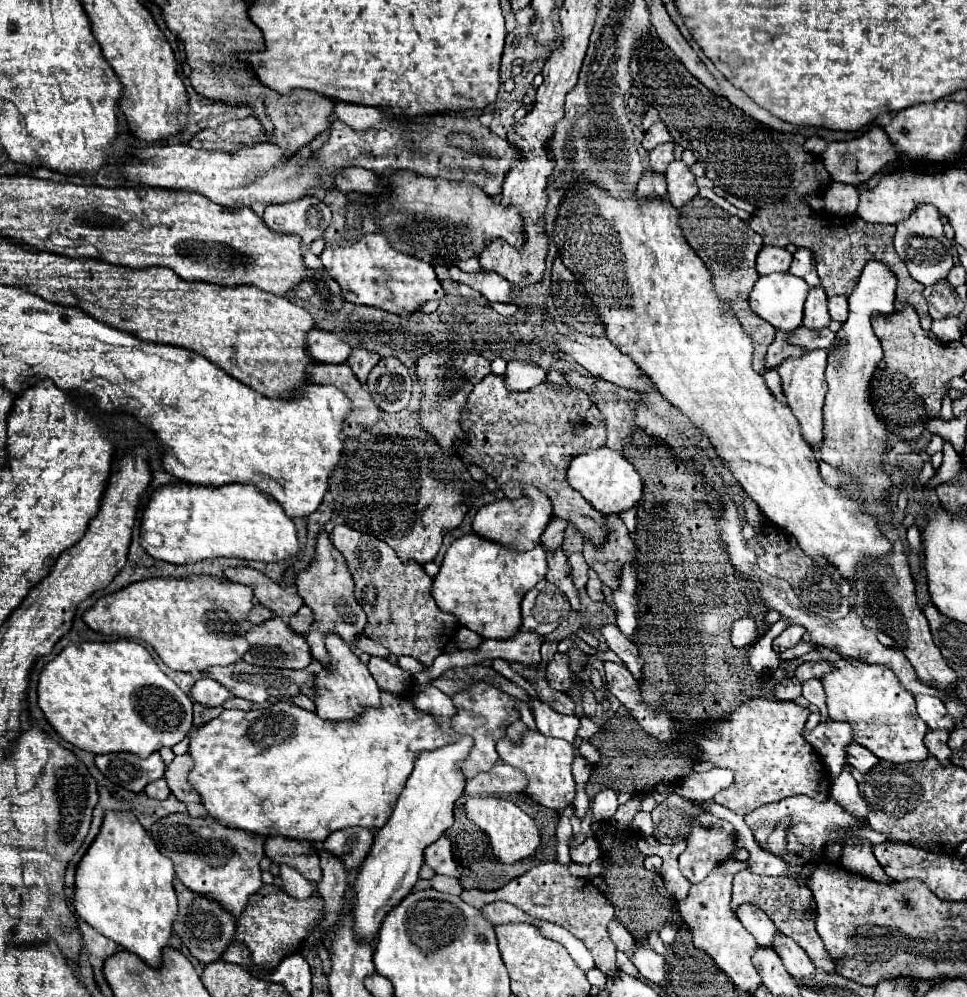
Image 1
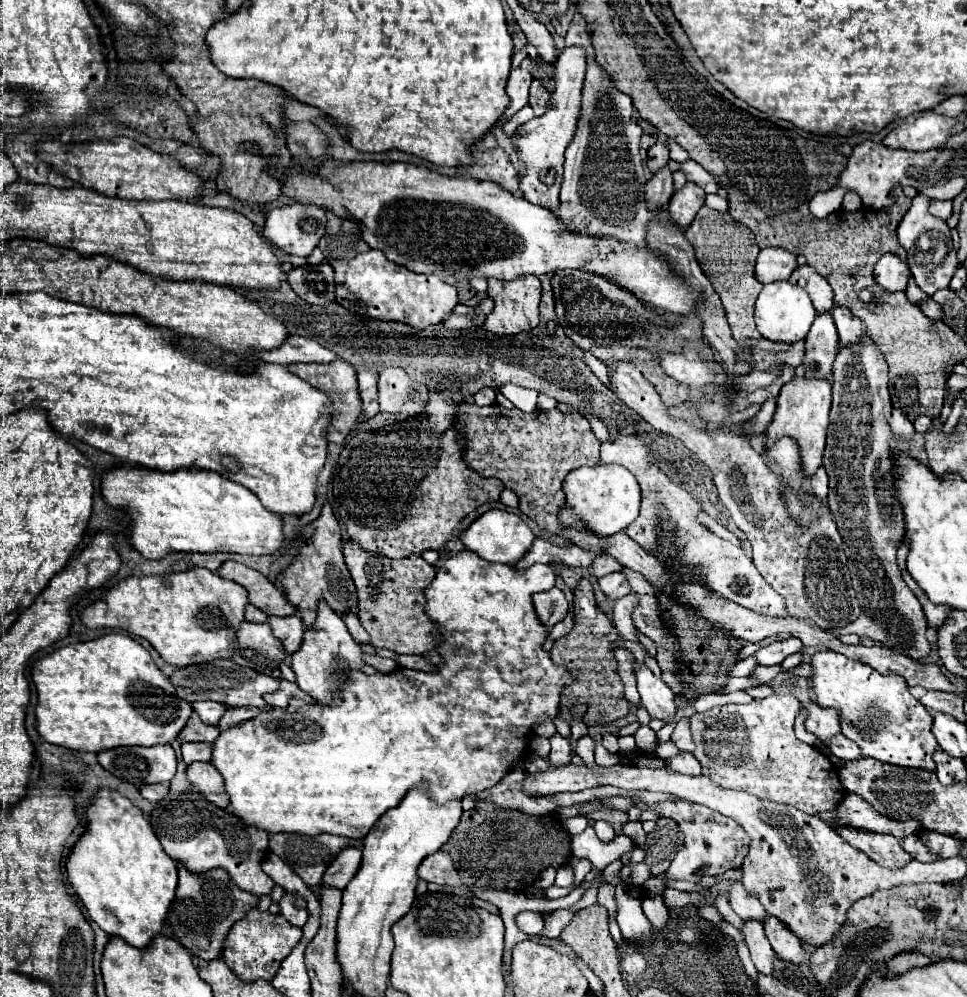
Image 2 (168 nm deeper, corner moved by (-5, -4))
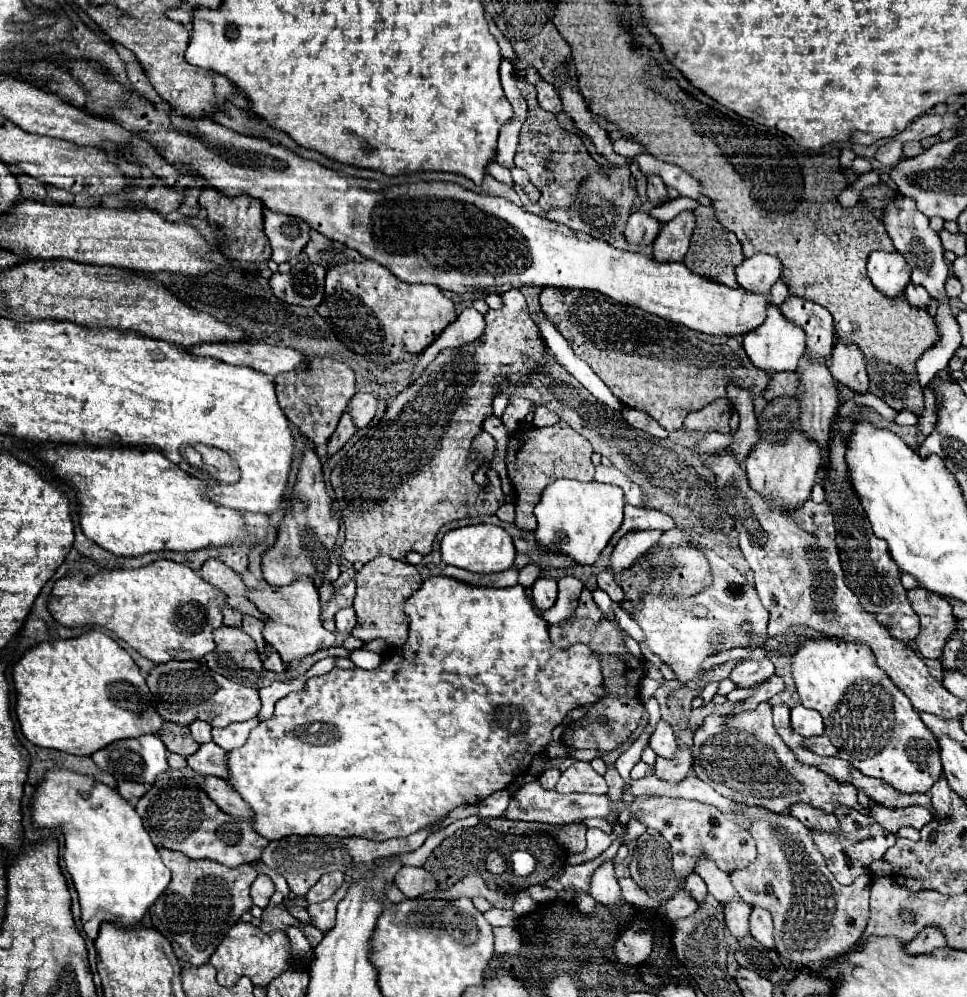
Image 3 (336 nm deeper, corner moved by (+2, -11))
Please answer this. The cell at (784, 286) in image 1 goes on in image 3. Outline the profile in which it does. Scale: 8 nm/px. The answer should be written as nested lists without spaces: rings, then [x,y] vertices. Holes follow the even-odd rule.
[[[769,303],[763,325],[751,329],[745,335],[743,347],[745,347],[751,363],[757,365],[759,369],[775,371],[775,373],[779,373],[779,371],[795,371],[797,361],[805,351],[805,333],[803,333],[803,329],[799,329],[799,325],[791,325],[791,321],[787,321],[781,315],[781,309],[775,303]]]

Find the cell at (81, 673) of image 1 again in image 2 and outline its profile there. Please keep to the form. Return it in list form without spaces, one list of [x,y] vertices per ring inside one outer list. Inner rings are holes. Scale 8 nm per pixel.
[[[108,632],[96,640],[62,646],[36,660],[30,674],[38,692],[38,734],[50,744],[72,750],[100,752],[116,746],[154,746],[172,742],[192,714],[192,706],[174,694],[174,686],[170,686],[168,678],[156,668],[148,650],[120,632]]]

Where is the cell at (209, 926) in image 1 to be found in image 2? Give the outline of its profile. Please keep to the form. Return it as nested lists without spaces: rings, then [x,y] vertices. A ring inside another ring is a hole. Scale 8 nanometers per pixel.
[[[178,862],[178,874],[180,874],[180,880],[178,880],[176,896],[170,904],[166,920],[172,926],[174,938],[186,950],[190,950],[194,956],[206,962],[216,960],[222,954],[226,934],[230,932],[234,922],[244,918],[248,910],[252,910],[260,902],[260,898],[236,886],[224,868],[214,868],[204,874],[194,874],[182,862]],[[202,876],[208,876],[208,878],[202,878]]]

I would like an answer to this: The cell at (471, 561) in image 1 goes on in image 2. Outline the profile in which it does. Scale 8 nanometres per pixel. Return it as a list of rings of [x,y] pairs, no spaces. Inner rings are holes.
[[[462,550],[456,556],[448,558],[436,572],[436,578],[432,584],[424,590],[426,594],[426,614],[428,618],[440,626],[440,644],[436,652],[440,654],[442,662],[436,672],[418,672],[410,668],[396,668],[390,674],[364,674],[358,670],[352,670],[350,676],[346,676],[346,682],[336,690],[334,700],[330,704],[322,702],[304,702],[298,698],[292,698],[286,708],[270,710],[266,712],[268,722],[262,722],[260,718],[254,718],[250,722],[244,722],[242,726],[234,726],[230,730],[224,730],[218,740],[214,742],[212,750],[212,764],[220,770],[224,776],[226,792],[230,796],[230,808],[238,818],[242,818],[246,824],[254,824],[270,834],[276,832],[298,832],[298,834],[336,834],[336,836],[346,836],[346,838],[366,838],[366,834],[374,828],[374,824],[382,818],[382,814],[390,808],[396,808],[400,800],[416,786],[426,782],[426,790],[430,794],[430,800],[436,804],[446,804],[448,800],[460,800],[466,794],[474,794],[486,788],[492,788],[498,784],[510,770],[514,760],[524,758],[530,752],[530,740],[534,736],[534,726],[542,724],[546,720],[552,720],[558,714],[560,706],[560,696],[566,686],[574,682],[570,676],[570,670],[564,666],[558,666],[552,662],[550,654],[542,648],[548,628],[540,622],[536,616],[534,604],[532,604],[532,594],[538,590],[548,590],[554,586],[556,572],[552,566],[546,564],[534,564],[528,570],[516,570],[514,566],[506,564],[492,564],[488,560],[478,558],[478,554],[470,550]]]

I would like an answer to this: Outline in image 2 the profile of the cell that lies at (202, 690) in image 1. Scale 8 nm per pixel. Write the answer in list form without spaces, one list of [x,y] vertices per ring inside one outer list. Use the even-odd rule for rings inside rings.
[[[210,700],[208,702],[194,702],[192,708],[194,708],[194,712],[198,710],[200,720],[206,722],[206,724],[210,724],[210,726],[216,726],[218,720],[220,720],[220,716],[226,712],[226,708],[222,704],[210,702]]]

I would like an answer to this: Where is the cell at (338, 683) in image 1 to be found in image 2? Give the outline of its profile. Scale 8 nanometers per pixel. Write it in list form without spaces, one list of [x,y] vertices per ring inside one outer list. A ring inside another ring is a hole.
[[[318,602],[318,616],[314,626],[304,630],[302,646],[290,656],[290,668],[296,674],[296,684],[314,700],[326,704],[332,700],[332,694],[340,686],[346,672],[358,670],[362,664],[362,648],[346,630],[344,620],[326,602]]]

